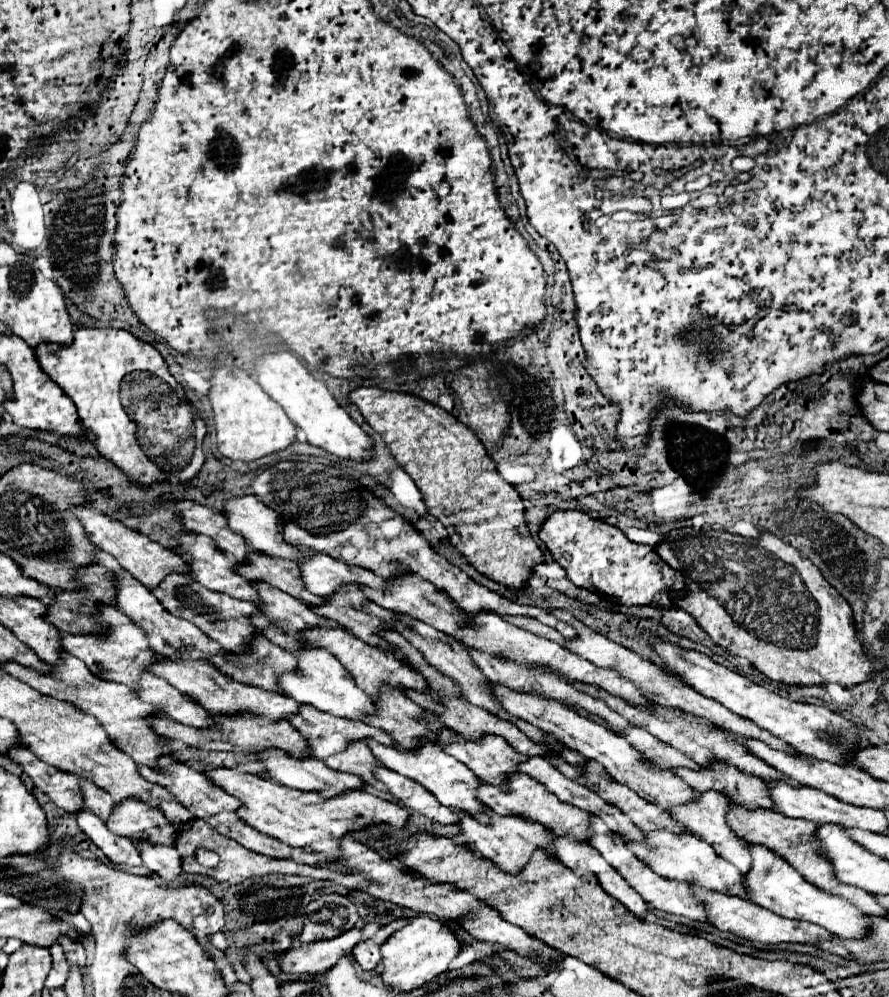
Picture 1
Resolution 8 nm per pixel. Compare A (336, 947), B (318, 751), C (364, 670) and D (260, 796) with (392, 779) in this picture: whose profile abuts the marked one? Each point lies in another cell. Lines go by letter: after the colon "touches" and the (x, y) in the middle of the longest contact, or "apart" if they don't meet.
A: apart
B: apart
C: apart
D: touches (403, 806)

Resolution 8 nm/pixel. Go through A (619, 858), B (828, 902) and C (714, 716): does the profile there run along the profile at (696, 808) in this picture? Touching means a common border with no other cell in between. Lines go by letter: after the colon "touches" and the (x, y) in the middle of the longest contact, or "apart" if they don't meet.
A: apart
B: touches (750, 856)
C: apart

